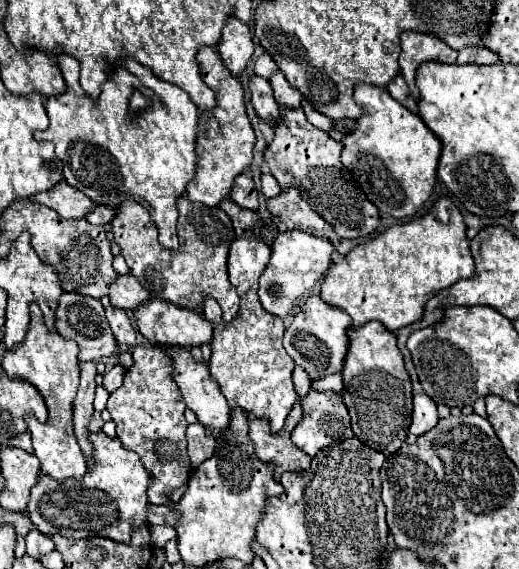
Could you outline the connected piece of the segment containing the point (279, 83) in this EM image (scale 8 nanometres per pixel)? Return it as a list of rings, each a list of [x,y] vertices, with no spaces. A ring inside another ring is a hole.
[[[274,71],[268,81],[272,85],[274,99],[278,101],[280,107],[300,107],[300,101],[302,101],[300,91],[290,87],[290,83],[286,81],[286,77],[280,71]]]

